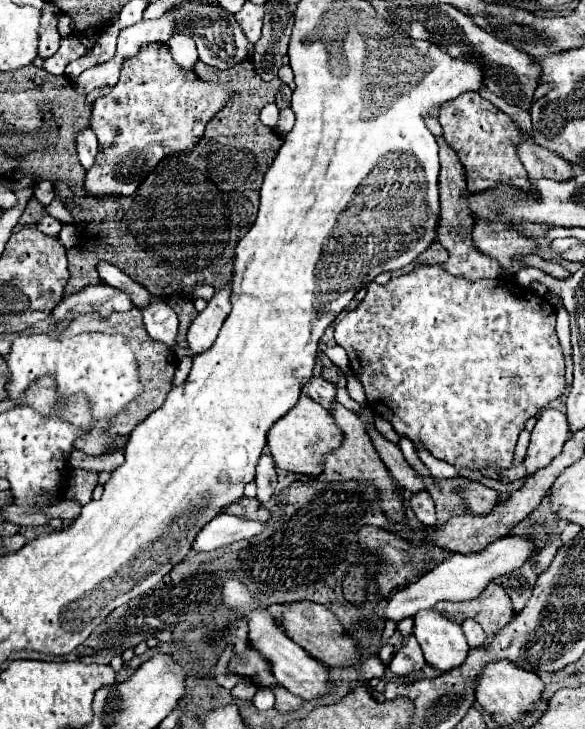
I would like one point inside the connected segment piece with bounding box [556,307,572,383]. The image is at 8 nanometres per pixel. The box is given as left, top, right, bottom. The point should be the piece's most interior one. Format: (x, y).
(562, 329)

